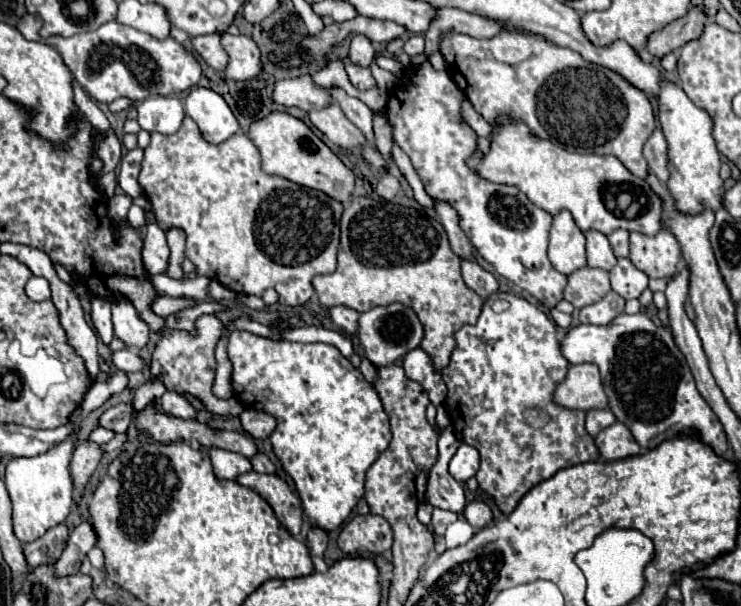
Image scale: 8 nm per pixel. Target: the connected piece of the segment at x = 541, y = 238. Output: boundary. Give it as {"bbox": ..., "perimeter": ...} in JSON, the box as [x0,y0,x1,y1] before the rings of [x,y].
{"bbox":[382,59,566,309],"perimeter":[[[426,59],[422,65],[410,65],[404,73],[404,83],[398,85],[388,93],[386,109],[382,115],[386,117],[386,123],[392,127],[392,141],[410,157],[414,171],[418,173],[424,191],[436,199],[452,205],[458,213],[460,227],[470,239],[470,243],[476,247],[476,251],[490,263],[494,269],[508,281],[516,283],[520,289],[534,295],[542,305],[548,309],[556,307],[556,303],[562,299],[562,291],[566,287],[566,275],[558,273],[548,255],[548,231],[552,225],[552,215],[548,215],[544,209],[536,207],[516,185],[500,185],[482,179],[478,173],[474,173],[470,167],[466,167],[466,159],[470,157],[482,157],[476,143],[474,129],[462,119],[462,101],[466,95],[460,91],[460,87],[452,81],[452,77],[446,71],[436,71],[430,61]]]}

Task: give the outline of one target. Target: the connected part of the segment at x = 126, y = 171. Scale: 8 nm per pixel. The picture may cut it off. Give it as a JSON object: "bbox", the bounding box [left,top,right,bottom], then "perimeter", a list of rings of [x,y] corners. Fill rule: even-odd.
{"bbox":[118,149,144,197],"perimeter":[[[132,149],[126,153],[126,157],[120,163],[120,173],[118,173],[118,183],[124,189],[126,195],[130,197],[140,197],[142,195],[142,187],[138,183],[138,175],[140,175],[140,165],[142,165],[142,157],[144,151],[142,149]]]}

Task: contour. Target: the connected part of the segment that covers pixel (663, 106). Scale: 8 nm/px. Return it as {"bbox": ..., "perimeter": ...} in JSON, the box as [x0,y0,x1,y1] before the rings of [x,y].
{"bbox":[658,81,724,215],"perimeter":[[[662,81],[658,105],[662,131],[668,141],[668,159],[672,173],[668,179],[668,191],[676,203],[678,213],[698,215],[704,209],[718,211],[724,201],[724,181],[718,175],[722,161],[712,137],[712,119],[708,117],[708,113],[704,113],[704,109],[692,105],[688,95],[680,87],[668,81]]]}

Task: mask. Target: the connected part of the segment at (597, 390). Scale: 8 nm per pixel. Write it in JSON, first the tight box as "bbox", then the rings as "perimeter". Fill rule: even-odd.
{"bbox":[554,363,608,409],"perimeter":[[[582,363],[570,365],[566,379],[556,387],[554,401],[566,409],[606,409],[608,399],[602,389],[600,373],[596,365]]]}

